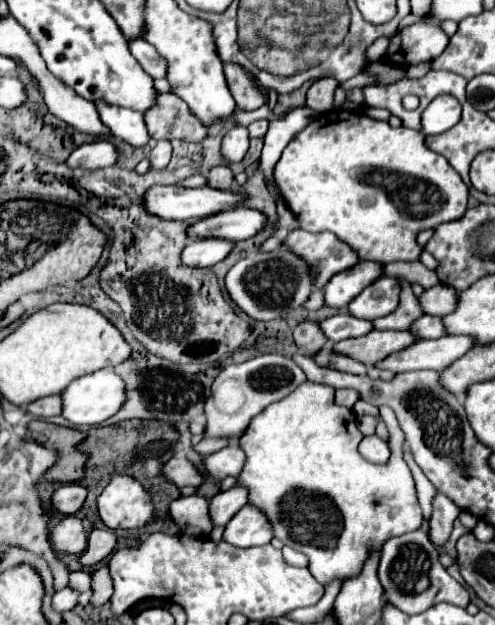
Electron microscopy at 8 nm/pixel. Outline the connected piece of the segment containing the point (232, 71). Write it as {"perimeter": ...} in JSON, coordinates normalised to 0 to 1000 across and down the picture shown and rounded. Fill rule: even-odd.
{"perimeter":[[[455,102],[455,125],[483,176],[511,179],[531,170],[535,154],[527,154],[527,147],[511,141],[503,118],[483,102]]]}

